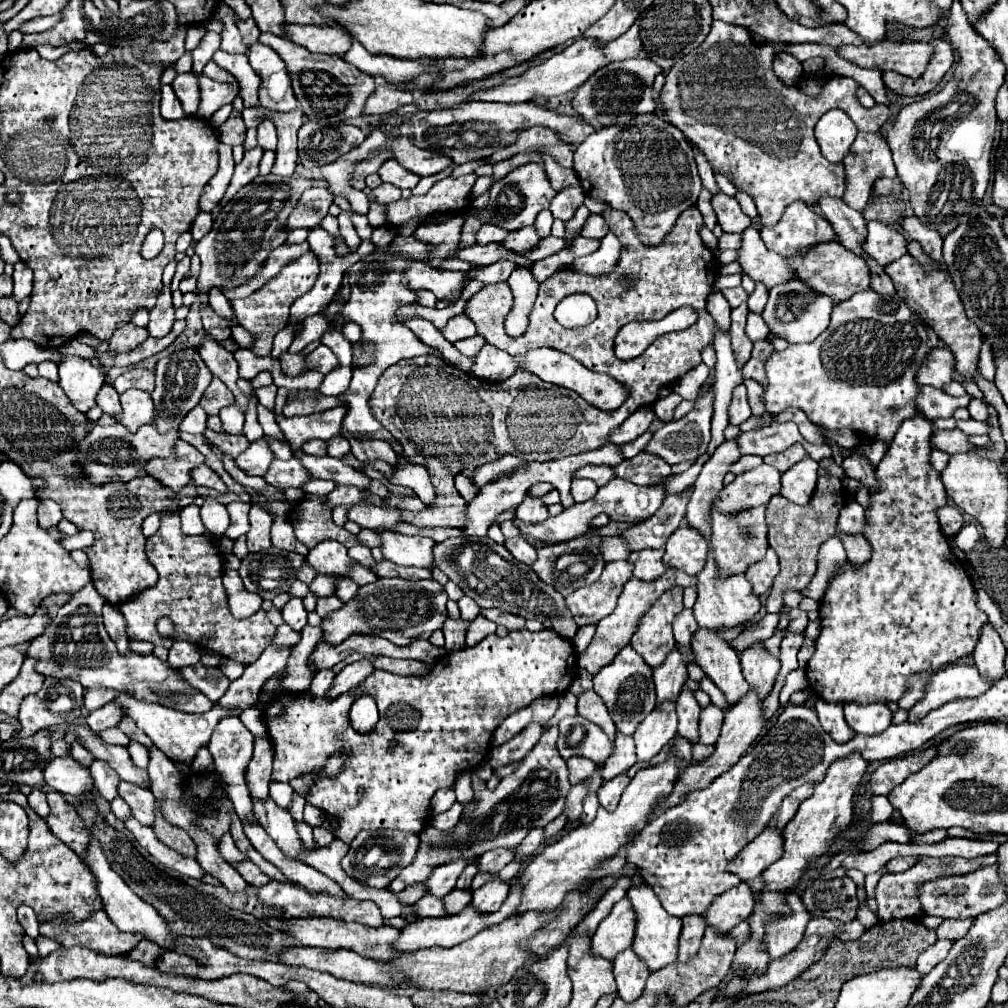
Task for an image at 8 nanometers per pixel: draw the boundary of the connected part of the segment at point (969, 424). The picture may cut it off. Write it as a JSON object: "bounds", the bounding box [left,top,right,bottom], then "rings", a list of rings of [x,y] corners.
{"bounds":[957,419,989,436],"rings":[[[973,419],[957,421],[957,428],[968,436],[983,435],[989,431],[989,425],[986,422]]]}

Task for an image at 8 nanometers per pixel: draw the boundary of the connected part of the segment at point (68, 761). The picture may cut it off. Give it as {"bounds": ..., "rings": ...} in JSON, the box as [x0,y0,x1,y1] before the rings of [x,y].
{"bounds":[43,756,93,798],"rings":[[[71,756],[53,758],[43,770],[43,774],[45,774],[47,784],[61,794],[69,794],[75,798],[85,794],[89,798],[93,790],[93,778],[89,770],[81,766],[79,762],[75,762]]]}

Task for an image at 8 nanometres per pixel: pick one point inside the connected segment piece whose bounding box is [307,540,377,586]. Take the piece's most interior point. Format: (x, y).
(331, 558)

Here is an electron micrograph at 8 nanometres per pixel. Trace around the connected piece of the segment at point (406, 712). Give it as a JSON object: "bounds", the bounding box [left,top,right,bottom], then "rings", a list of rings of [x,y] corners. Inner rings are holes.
{"bounds":[265,630,575,844],"rings":[[[515,630],[505,638],[489,634],[473,648],[463,648],[459,652],[449,652],[441,656],[435,668],[425,676],[397,676],[385,670],[375,670],[365,678],[357,688],[341,694],[335,700],[325,698],[305,698],[303,694],[285,694],[275,698],[271,706],[265,708],[265,722],[275,750],[273,774],[277,782],[289,782],[299,776],[315,776],[311,788],[307,790],[307,802],[327,816],[337,818],[339,828],[335,836],[345,844],[361,830],[379,830],[393,828],[405,832],[421,832],[431,820],[429,800],[439,788],[453,786],[455,776],[465,770],[475,770],[485,762],[485,752],[489,752],[491,736],[495,728],[513,712],[529,706],[541,696],[563,694],[575,678],[575,650],[573,644],[559,636],[555,630]],[[371,694],[379,704],[379,722],[369,734],[359,734],[351,728],[349,708],[357,696]],[[477,700],[487,702],[487,706],[477,706]],[[337,752],[347,752],[349,758],[343,764],[341,772],[335,776],[321,776],[323,766],[329,756]]]}

